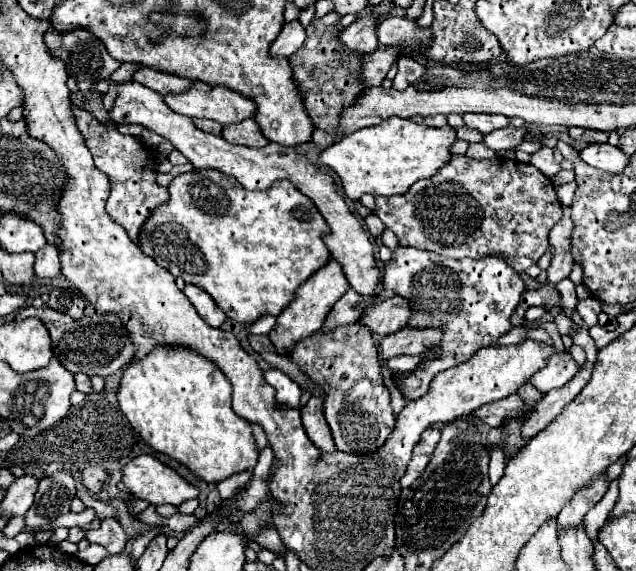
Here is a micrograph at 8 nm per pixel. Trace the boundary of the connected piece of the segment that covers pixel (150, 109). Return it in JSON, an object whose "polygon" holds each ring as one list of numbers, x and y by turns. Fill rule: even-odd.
{"polygon":[[134,80,118,82,116,86,118,86,116,100,114,100,112,110,108,112,110,120,116,124,142,124,144,128,164,136,188,158,188,162,194,164,194,168,218,170,226,176,236,178,248,190,268,190,278,180,290,180,302,194,306,194,318,206,318,210,326,218,326,222,330,226,330,234,324,238,326,246,328,246,330,254,334,256,334,260,342,266,350,286,362,296,374,296,374,290,376,290,378,278,380,278,380,270,374,262,372,242,370,242,366,230,362,228,360,220,356,218,356,214,350,212,348,204,338,194,330,174,320,172,316,168,316,164,312,164,306,156,296,156,294,148,286,148,276,142,270,142,264,148,248,148,248,146,240,146,240,144,230,144,222,136,202,132,200,128,196,128,192,124,192,120,188,116,180,116,180,114,172,112,164,104,162,94,152,92,150,88,144,88,142,84,134,82]]}

